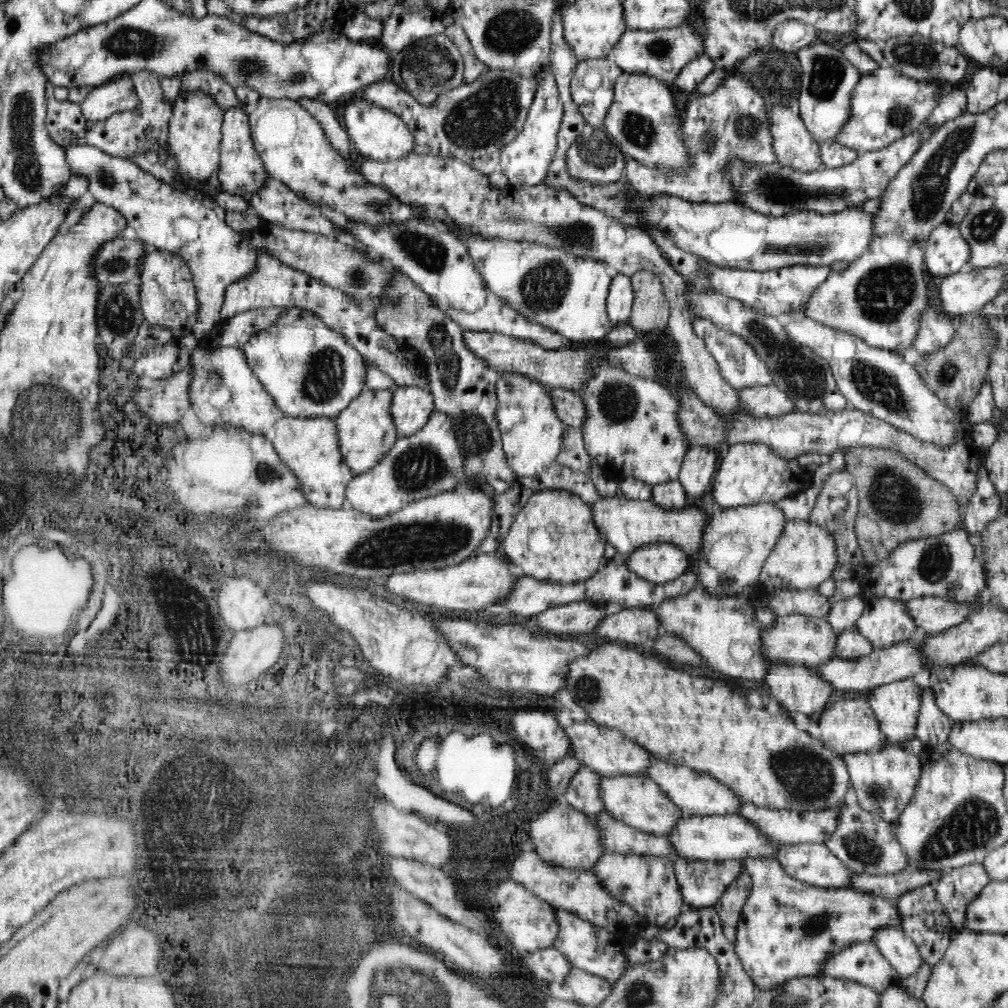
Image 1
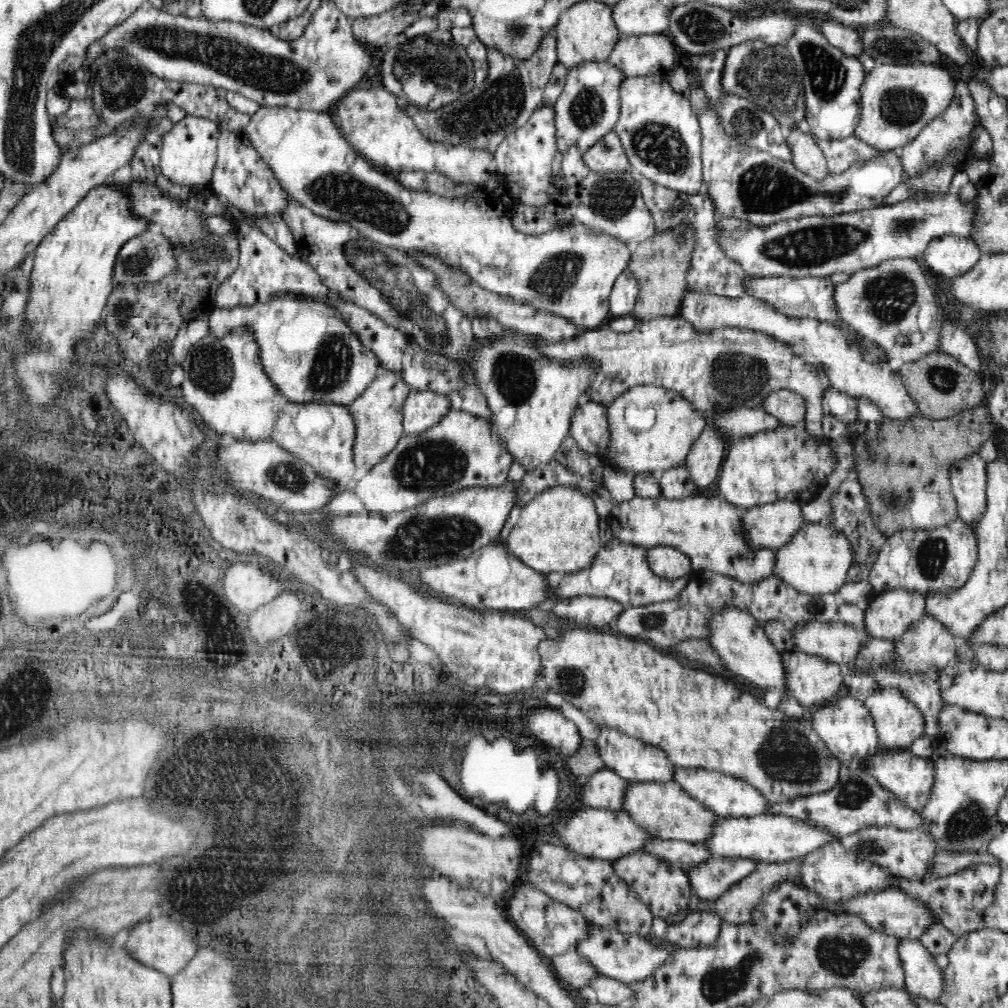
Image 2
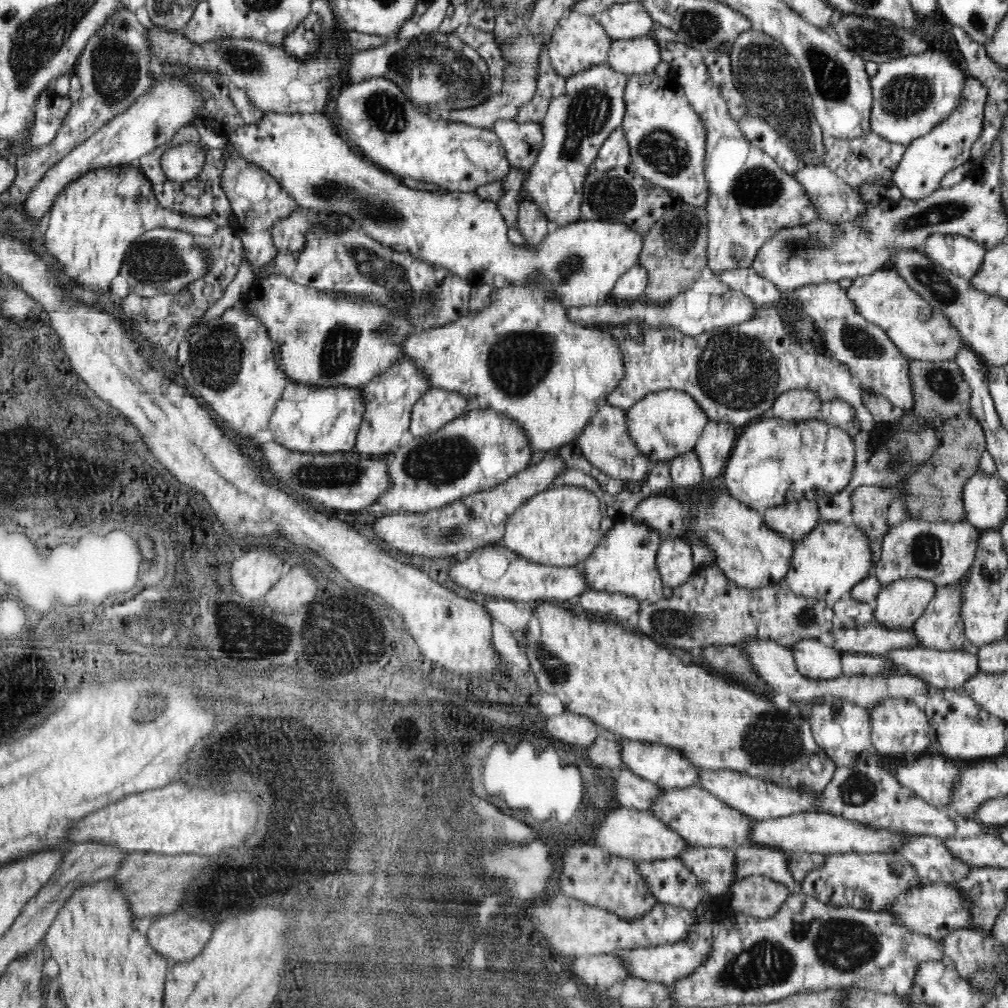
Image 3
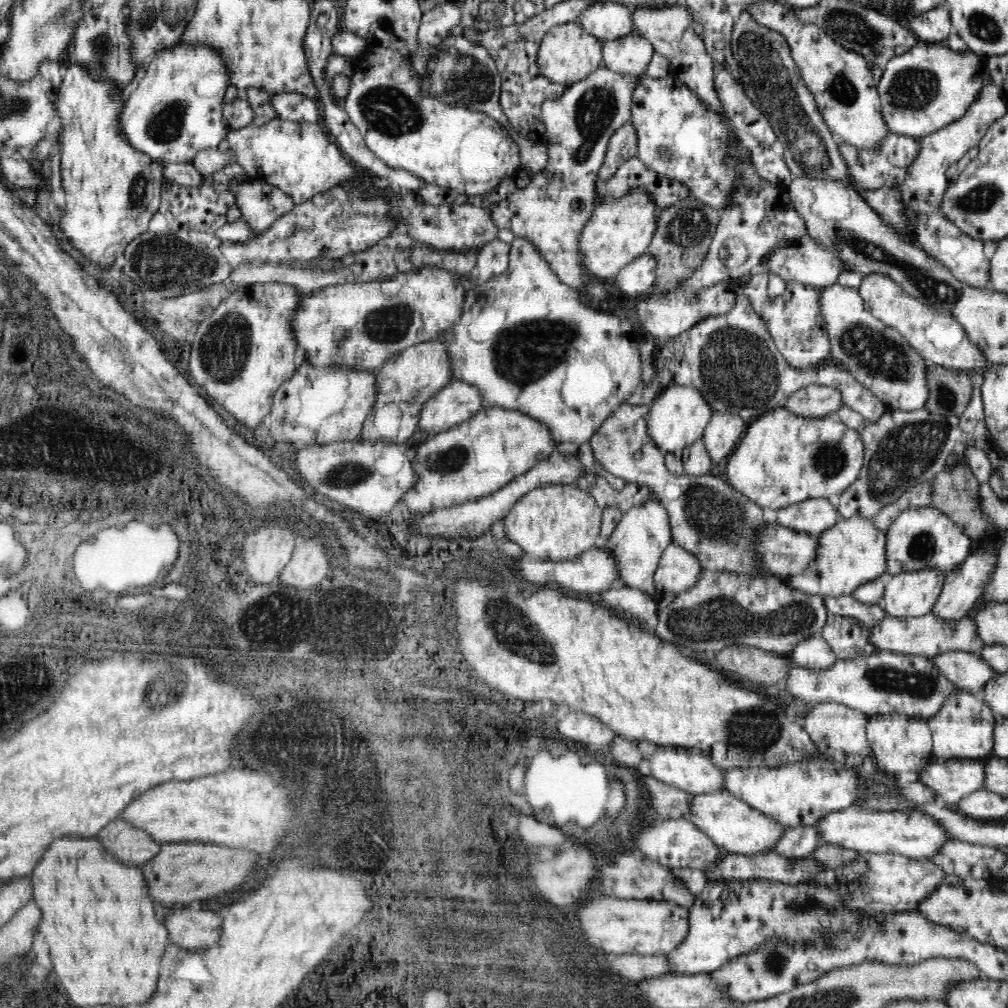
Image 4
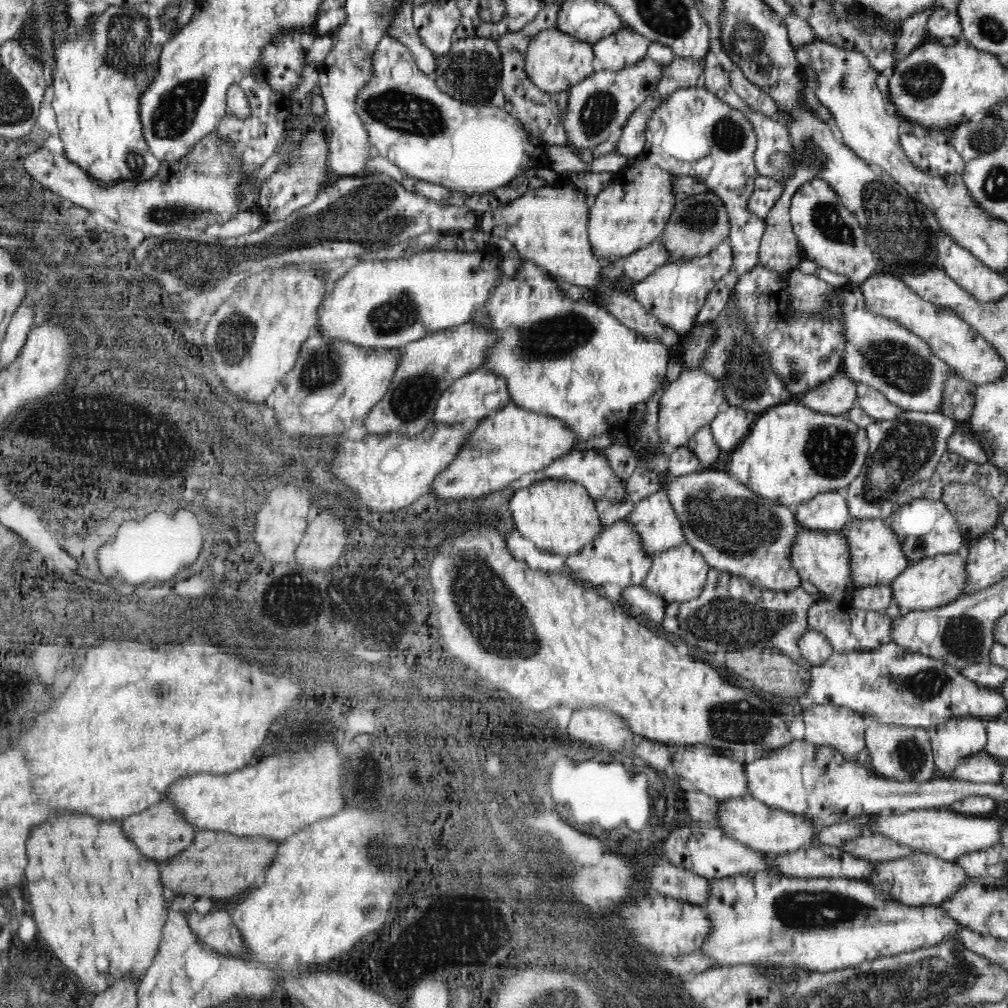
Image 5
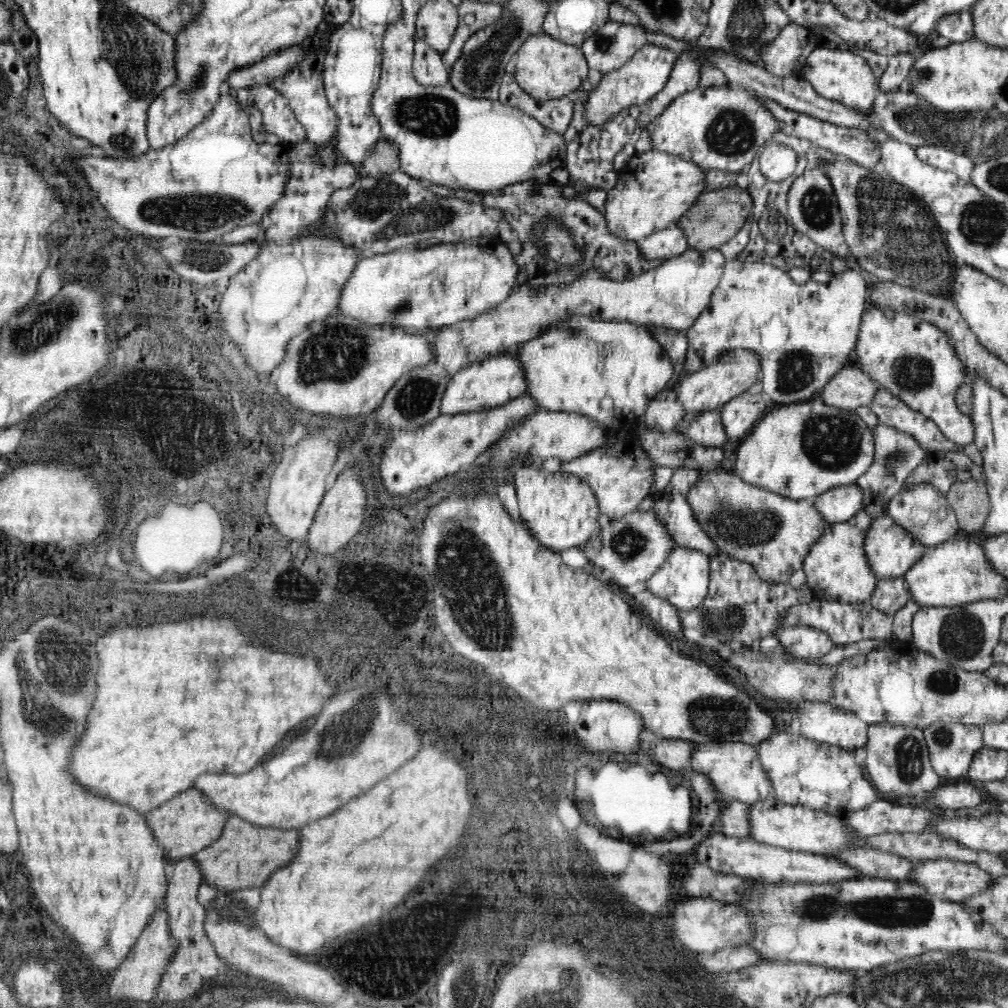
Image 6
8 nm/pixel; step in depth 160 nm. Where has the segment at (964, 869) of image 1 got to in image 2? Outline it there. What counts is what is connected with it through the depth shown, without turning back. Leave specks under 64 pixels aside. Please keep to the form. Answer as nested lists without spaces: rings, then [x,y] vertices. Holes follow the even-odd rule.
[[[975,864],[957,874],[932,881],[912,880],[909,882],[904,879],[900,882],[899,890],[926,903],[926,907],[932,911],[932,914],[936,914],[940,922],[957,938],[960,938],[968,932],[982,930],[985,927],[982,920],[983,911],[994,899],[995,887],[998,886],[1001,878],[1001,870],[1000,865]]]

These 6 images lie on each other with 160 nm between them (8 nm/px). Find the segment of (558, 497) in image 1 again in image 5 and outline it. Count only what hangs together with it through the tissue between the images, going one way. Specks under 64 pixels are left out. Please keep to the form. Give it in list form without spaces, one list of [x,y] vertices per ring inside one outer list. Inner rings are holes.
[[[562,479],[546,482],[536,482],[513,492],[509,500],[509,512],[514,528],[528,541],[532,541],[536,548],[558,556],[570,556],[590,544],[594,537],[601,532],[601,520],[596,511],[596,502],[589,496],[589,492],[577,482],[562,482]]]

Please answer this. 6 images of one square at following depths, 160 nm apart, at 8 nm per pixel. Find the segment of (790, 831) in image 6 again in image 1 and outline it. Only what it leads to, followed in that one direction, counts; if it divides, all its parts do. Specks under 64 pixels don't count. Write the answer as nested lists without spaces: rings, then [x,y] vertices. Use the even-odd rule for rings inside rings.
[[[601,776],[600,797],[608,810],[608,813],[619,822],[641,832],[666,837],[672,830],[672,826],[678,822],[680,816],[684,816],[682,809],[676,807],[667,800],[666,793],[650,780],[648,776]]]

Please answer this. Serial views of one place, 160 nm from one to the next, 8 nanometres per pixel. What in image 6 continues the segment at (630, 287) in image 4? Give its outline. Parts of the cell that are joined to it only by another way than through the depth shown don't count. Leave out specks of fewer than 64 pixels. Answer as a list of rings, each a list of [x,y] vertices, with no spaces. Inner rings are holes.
[[[673,224],[664,230],[657,230],[639,242],[640,253],[646,259],[668,260],[670,257],[680,255],[687,249],[683,232]]]

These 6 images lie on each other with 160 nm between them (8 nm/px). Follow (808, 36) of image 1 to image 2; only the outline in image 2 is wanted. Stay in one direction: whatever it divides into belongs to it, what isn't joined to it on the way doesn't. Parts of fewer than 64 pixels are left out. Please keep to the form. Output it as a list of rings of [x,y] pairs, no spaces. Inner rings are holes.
[[[702,1],[686,5],[671,3],[669,28],[666,34],[674,44],[690,54],[706,55],[714,50],[724,50],[736,46],[747,40],[758,40],[768,44],[786,46],[787,40],[795,31],[795,18],[790,15],[774,14],[760,18],[748,18],[745,20],[738,17],[733,11],[722,7],[710,6]]]

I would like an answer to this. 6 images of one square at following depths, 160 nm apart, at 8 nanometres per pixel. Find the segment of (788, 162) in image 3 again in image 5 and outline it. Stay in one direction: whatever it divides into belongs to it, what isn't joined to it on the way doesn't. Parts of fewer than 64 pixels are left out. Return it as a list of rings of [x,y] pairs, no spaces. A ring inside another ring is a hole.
[[[757,174],[753,193],[750,195],[748,209],[750,214],[766,219],[767,214],[784,193],[785,185],[772,180],[770,175]]]

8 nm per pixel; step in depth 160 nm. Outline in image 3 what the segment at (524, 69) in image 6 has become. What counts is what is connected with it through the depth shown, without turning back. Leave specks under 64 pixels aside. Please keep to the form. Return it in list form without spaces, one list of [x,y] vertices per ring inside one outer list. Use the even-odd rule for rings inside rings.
[[[572,11],[566,17],[561,18],[554,27],[546,51],[551,58],[552,68],[567,79],[580,70],[586,70],[587,67],[606,64],[612,42],[613,39],[609,37],[600,20],[594,15]]]

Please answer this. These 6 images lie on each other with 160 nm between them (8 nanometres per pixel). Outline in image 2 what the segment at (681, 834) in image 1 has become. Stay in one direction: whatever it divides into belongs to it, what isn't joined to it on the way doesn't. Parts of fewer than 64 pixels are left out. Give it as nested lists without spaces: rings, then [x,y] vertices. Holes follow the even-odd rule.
[[[776,814],[755,815],[751,818],[718,817],[712,820],[710,836],[702,842],[708,853],[718,857],[742,857],[758,863],[783,863],[816,850],[832,841],[839,842],[837,836],[818,830],[802,820]]]

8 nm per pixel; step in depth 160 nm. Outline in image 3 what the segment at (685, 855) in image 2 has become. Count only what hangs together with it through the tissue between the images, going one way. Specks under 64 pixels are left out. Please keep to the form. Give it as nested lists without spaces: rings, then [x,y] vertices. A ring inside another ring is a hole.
[[[688,846],[677,858],[698,878],[704,891],[716,898],[740,880],[732,873],[734,855],[732,849]]]

